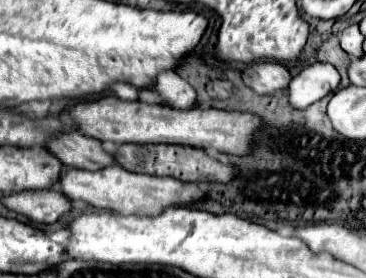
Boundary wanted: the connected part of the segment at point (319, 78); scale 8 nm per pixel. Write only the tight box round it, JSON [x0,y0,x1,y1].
[289,62,341,108]

